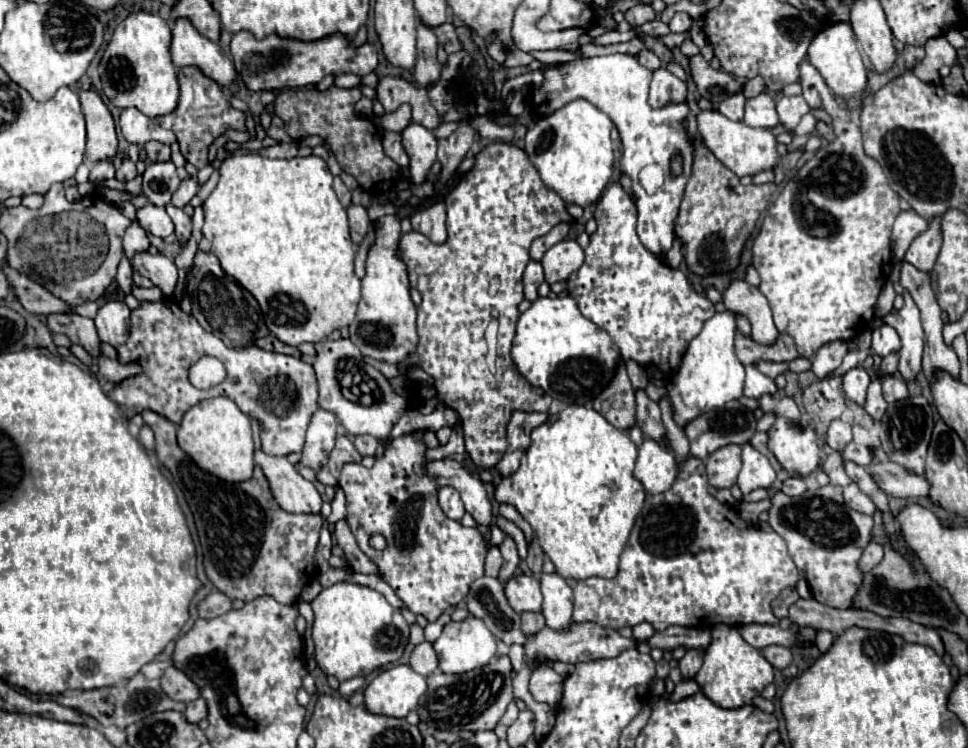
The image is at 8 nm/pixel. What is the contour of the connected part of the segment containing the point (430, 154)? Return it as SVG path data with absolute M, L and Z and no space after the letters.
M411 123L403 133L403 147L409 155L409 173L411 173L411 181L415 185L421 185L427 181L429 171L433 167L433 163L437 161L437 139L435 135L417 125Z

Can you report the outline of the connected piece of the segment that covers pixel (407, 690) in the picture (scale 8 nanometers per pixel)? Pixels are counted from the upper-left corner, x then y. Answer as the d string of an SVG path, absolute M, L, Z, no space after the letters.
M397 665L381 671L363 691L363 705L369 713L387 717L407 717L425 693L425 677L413 673L409 665Z

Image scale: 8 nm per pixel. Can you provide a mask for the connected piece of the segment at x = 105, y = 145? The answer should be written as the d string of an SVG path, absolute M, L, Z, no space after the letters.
M79 91L79 99L87 123L87 159L111 159L117 153L117 135L107 105L95 91Z

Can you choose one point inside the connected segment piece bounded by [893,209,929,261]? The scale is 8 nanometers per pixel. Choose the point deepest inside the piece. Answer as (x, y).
(908, 225)

